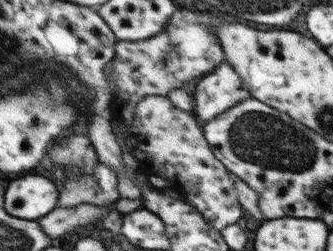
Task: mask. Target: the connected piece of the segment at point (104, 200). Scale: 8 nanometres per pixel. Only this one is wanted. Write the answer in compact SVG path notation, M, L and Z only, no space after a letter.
M101 158L94 176L78 178L73 172L68 172L67 176L60 196L60 207L78 207L90 203L106 207L121 198L119 175L110 170Z

